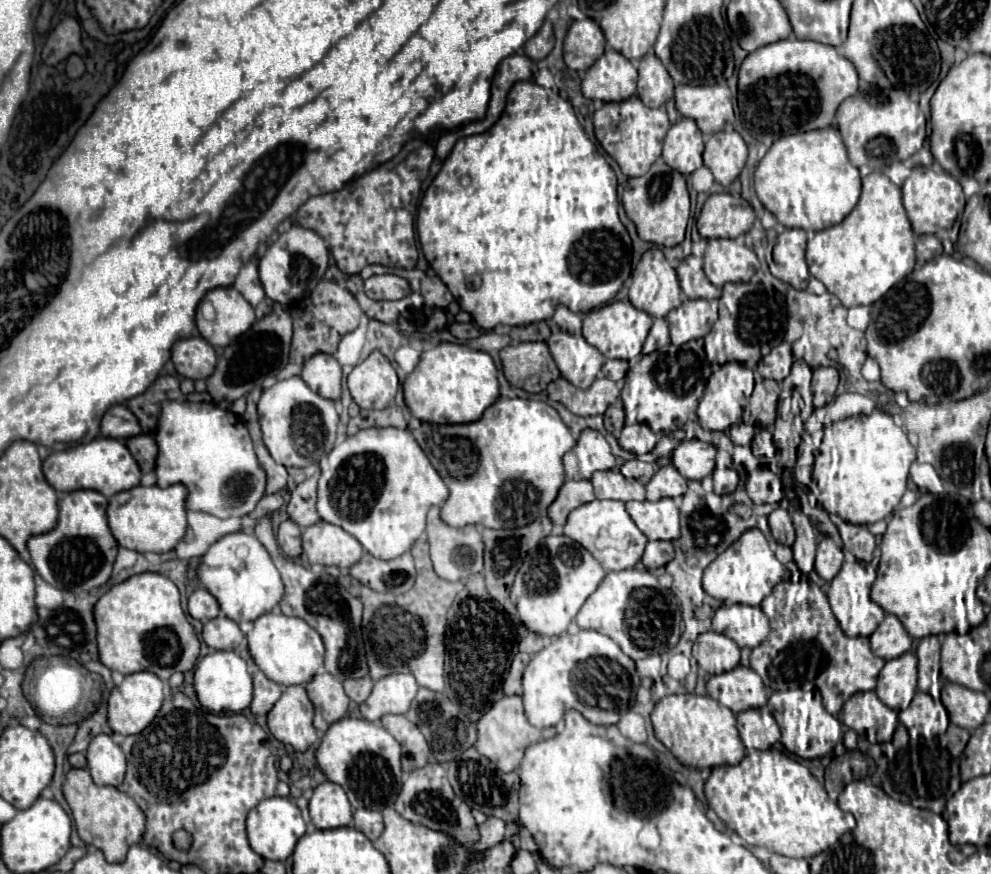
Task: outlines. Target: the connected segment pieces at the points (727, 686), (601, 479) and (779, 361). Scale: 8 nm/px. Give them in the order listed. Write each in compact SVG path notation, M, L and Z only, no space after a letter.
M736 666L730 672L710 676L706 682L708 696L730 708L734 714L744 708L762 708L766 704L766 690L760 676L752 668Z
M616 468L594 472L590 482L594 486L596 498L610 498L610 500L620 500L620 502L644 500L644 492L646 492L644 484L626 480Z
M782 342L776 348L772 348L772 352L768 356L764 356L759 361L757 371L765 379L774 379L776 382L780 382L782 378L788 376L792 362L794 362L794 356L792 356L790 344Z

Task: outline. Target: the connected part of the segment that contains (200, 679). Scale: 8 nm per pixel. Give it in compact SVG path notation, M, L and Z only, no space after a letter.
M236 652L206 654L194 670L194 690L198 694L198 702L216 714L242 712L252 702L252 678L246 670L246 662Z

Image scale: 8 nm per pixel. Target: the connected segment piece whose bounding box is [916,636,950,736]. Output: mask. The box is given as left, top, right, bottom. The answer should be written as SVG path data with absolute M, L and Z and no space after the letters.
M938 636L922 638L918 648L916 648L916 656L918 656L918 685L916 692L925 692L932 696L936 712L938 712L938 722L940 722L938 736L944 734L950 724L948 712L941 701L940 654L941 646L938 642Z

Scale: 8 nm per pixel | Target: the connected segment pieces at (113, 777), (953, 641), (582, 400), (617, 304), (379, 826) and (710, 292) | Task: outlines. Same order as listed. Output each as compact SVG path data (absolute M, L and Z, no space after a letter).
M98 734L92 738L88 752L88 770L92 780L100 786L120 786L126 772L126 758L122 748L108 736Z
M956 632L946 634L946 640L942 644L942 676L948 678L950 682L962 684L966 666L968 666L966 652L958 644L958 634Z
M598 376L588 390L572 386L566 378L558 378L548 386L548 398L564 404L572 414L578 416L604 414L618 396L620 388L614 380L608 380L606 376Z
M628 299L610 302L606 306L600 306L592 312L586 314L584 324L582 324L582 334L592 344L598 348L606 358L622 358L622 360L632 360L642 352L644 340L652 328L652 316L644 310L634 308Z
M360 808L354 812L354 826L364 832L364 836L368 836L372 842L382 834L384 824L382 824L382 814L374 812L374 810L366 810Z
M688 256L678 266L678 280L680 288L688 298L704 298L716 300L720 296L720 288L716 288L702 270L702 258Z

